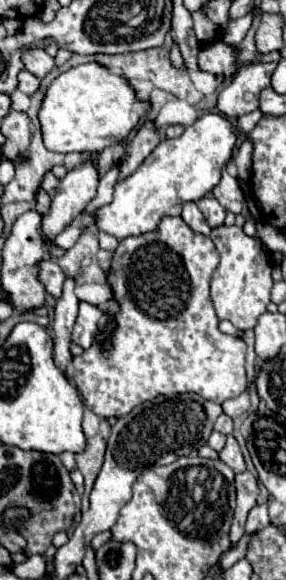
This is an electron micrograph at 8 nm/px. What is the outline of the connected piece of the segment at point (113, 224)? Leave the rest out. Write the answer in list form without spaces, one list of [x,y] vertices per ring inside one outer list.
[[[206,113],[198,117],[180,137],[164,139],[128,179],[116,185],[112,203],[96,211],[96,227],[124,239],[154,231],[162,217],[178,217],[186,201],[198,201],[216,187],[234,145],[234,127],[224,115]]]

